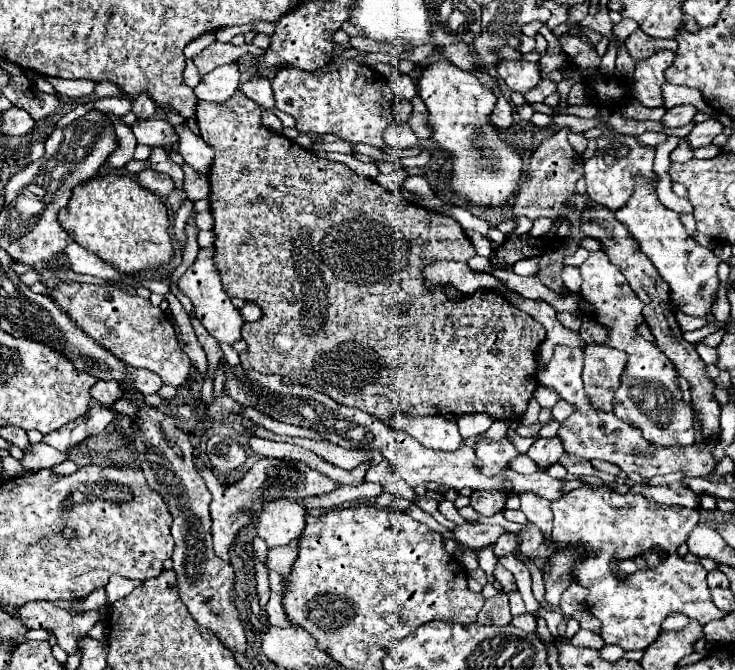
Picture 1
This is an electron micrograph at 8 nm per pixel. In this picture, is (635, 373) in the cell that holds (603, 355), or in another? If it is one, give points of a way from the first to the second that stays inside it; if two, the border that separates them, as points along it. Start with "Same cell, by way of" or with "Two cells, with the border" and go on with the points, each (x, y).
Two cells, with the border (606, 343), (608, 346), (617, 348), (625, 352), (625, 355), (628, 355), (627, 368), (624, 370), (620, 380), (620, 387), (614, 396), (613, 412)

